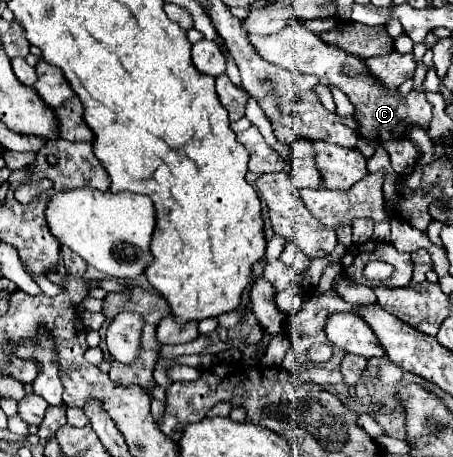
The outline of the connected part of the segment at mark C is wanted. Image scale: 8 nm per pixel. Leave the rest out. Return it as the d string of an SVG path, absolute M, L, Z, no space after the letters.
M290 24L278 34L270 34L270 36L248 34L248 38L252 46L258 50L258 54L266 58L270 64L282 66L286 70L296 70L302 74L314 74L326 84L338 86L350 98L354 106L354 120L358 124L358 134L366 142L384 144L390 140L398 140L406 136L414 124L428 132L432 120L432 106L426 100L426 92L412 90L402 100L400 90L394 92L386 90L386 86L382 86L382 82L378 82L378 78L370 74L364 58L338 50L338 46L330 46L328 42L320 40L318 34L310 32L306 26Z

